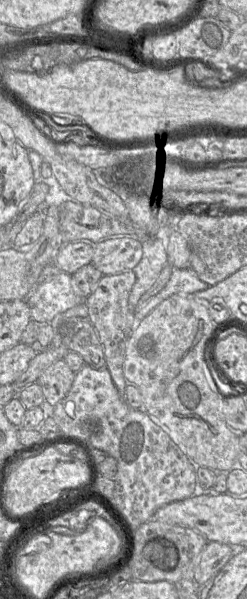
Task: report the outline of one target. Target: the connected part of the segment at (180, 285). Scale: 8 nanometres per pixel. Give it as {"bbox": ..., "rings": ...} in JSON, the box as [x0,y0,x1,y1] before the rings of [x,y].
{"bbox":[135,268,208,325],"rings":[[[173,268],[171,277],[165,287],[152,297],[140,310],[135,310],[136,325],[162,301],[174,294],[193,295],[208,288],[192,268]]]}

